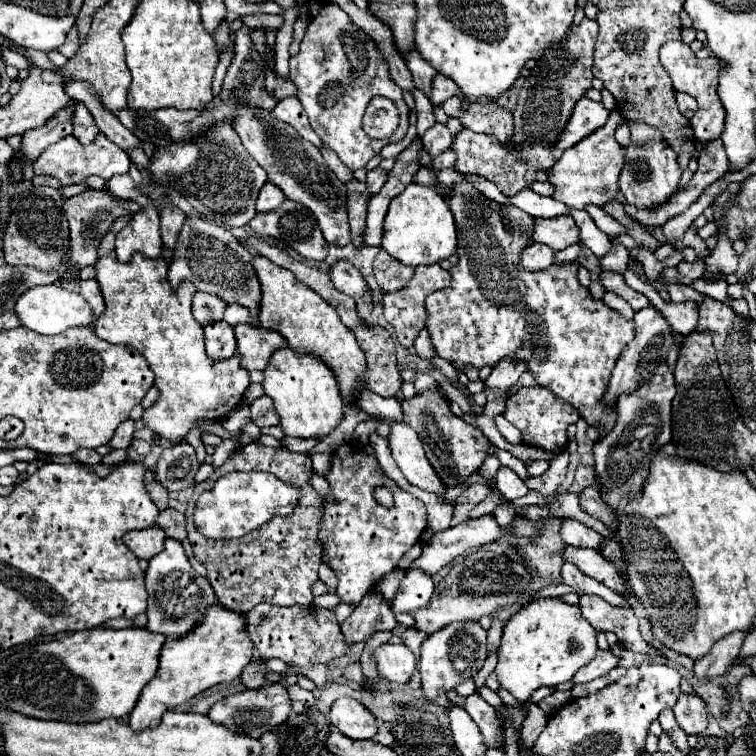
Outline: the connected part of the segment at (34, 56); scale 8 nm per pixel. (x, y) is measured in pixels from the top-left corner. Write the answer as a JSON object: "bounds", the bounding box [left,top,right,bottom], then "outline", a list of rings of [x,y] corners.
{"bounds":[23,48,55,70],"outline":[[[23,48],[23,52],[25,52],[25,56],[27,56],[27,60],[29,60],[31,64],[35,64],[35,66],[39,66],[39,68],[55,70],[55,66],[49,64],[45,52],[41,52],[41,50],[31,50],[31,48]]]}

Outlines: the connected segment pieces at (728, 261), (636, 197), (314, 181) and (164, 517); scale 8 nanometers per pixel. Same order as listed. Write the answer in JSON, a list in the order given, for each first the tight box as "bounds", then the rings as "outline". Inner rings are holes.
[{"bounds":[705,232,737,274],"outline":[[[721,232],[721,238],[719,238],[719,244],[717,248],[707,256],[707,270],[705,274],[713,274],[713,272],[721,272],[721,274],[731,274],[737,270],[737,254],[733,252],[731,248],[731,242],[723,236]]]},{"bounds":[619,124,681,210],"outline":[[[629,124],[629,128],[631,128],[631,144],[625,148],[627,160],[621,170],[619,190],[625,198],[625,204],[631,204],[635,208],[653,210],[675,196],[675,192],[679,190],[681,168],[677,166],[675,152],[669,148],[669,144],[663,138],[651,138],[645,144],[637,142],[637,140],[643,140],[643,136],[657,136],[655,128],[647,124]]]},{"bounds":[233,106,351,246],"outline":[[[239,106],[233,128],[239,134],[245,150],[267,172],[269,182],[279,186],[289,200],[303,204],[305,208],[309,208],[315,214],[319,228],[329,244],[345,246],[351,242],[349,222],[347,222],[347,206],[345,206],[347,188],[325,166],[319,148],[315,148],[311,142],[301,138],[293,126],[277,120],[271,112],[255,112],[255,110]]]},{"bounds":[157,510,187,542],"outline":[[[163,510],[157,518],[157,526],[161,526],[169,538],[177,540],[177,542],[183,542],[187,538],[187,532],[185,532],[185,516],[179,514],[177,510]]]}]

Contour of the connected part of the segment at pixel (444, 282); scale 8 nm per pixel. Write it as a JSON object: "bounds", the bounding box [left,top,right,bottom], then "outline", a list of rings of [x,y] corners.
{"bounds":[383,264,451,348],"outline":[[[439,264],[417,266],[415,268],[415,276],[411,278],[411,282],[401,292],[383,296],[385,320],[393,326],[399,344],[403,344],[405,348],[413,346],[417,334],[425,328],[425,298],[427,298],[427,294],[431,294],[435,290],[441,290],[441,288],[447,288],[449,282],[451,282],[451,274],[447,270],[443,270]]]}

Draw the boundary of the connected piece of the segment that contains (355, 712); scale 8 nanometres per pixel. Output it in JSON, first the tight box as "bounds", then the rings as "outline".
{"bounds":[329,698,377,740],"outline":[[[353,698],[335,700],[329,712],[329,722],[333,728],[349,738],[367,740],[377,734],[375,716]]]}

